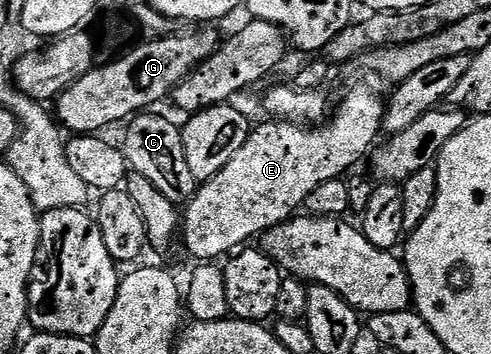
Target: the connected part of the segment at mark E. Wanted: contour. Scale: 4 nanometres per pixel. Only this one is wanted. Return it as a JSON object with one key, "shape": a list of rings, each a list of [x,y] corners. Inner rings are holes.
{"shape":[[[352,91],[341,101],[340,108],[331,112],[330,118],[323,125],[268,121],[272,123],[264,123],[261,127],[253,126],[242,149],[238,149],[238,153],[234,153],[234,157],[226,161],[226,165],[217,175],[203,180],[196,196],[187,200],[188,212],[185,210],[182,215],[185,249],[196,261],[220,261],[251,244],[255,235],[263,236],[271,227],[277,227],[278,224],[293,218],[307,204],[310,193],[314,193],[318,185],[326,185],[326,181],[347,176],[353,170],[351,167],[377,146],[382,135],[385,106],[383,98],[375,99],[372,95],[364,96]]]}

